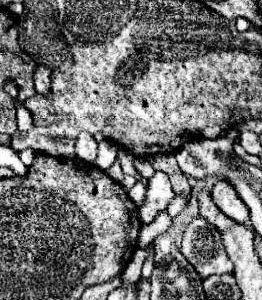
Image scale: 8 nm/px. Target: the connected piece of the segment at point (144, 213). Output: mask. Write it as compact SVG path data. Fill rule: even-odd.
M160 170L154 172L154 176L148 180L148 190L146 190L146 204L138 208L138 216L142 224L150 224L156 220L160 212L166 210L168 202L174 198L172 184L168 176Z

